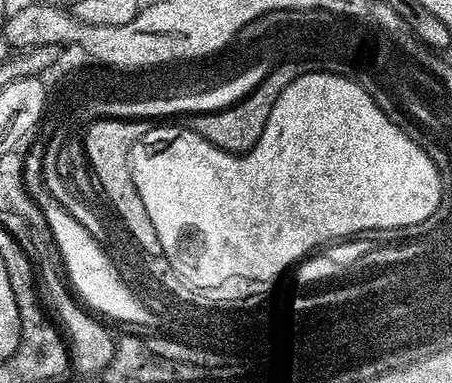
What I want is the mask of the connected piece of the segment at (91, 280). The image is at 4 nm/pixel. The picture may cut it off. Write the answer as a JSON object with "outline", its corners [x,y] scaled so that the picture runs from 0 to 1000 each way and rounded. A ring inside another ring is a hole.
{"outline":[[[93,360],[64,368],[66,381],[53,392],[51,480],[69,520],[84,533],[95,559],[97,582],[119,616],[126,661],[142,689],[144,718],[170,768],[170,775],[201,809],[219,822],[235,822],[252,836],[274,841],[279,851],[299,849],[296,825],[314,825],[330,807],[319,789],[310,791],[294,757],[270,726],[254,687],[259,681],[221,642],[223,629],[181,593],[150,546],[133,533],[111,504],[97,460],[97,407],[104,368]]]}

